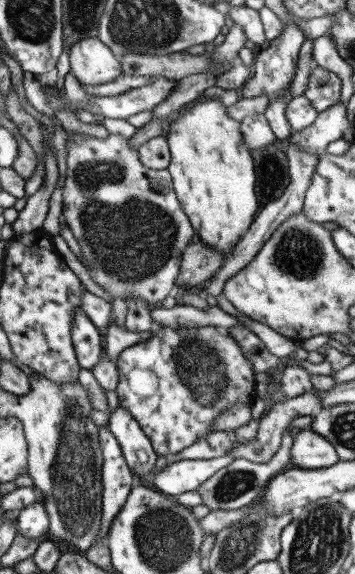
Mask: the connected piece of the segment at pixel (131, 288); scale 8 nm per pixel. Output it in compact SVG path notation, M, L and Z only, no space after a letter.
M67 132L66 147L66 173L65 180L62 186L62 215L65 219L65 224L71 230L71 234L76 239L81 253L87 261L88 267L85 267L91 276L91 279L101 286L114 299L120 297L124 301L131 296L137 296L139 299L144 299L149 307L154 307L167 295L174 293L174 285L176 275L179 269L179 260L184 247L190 243L191 237L195 230L191 228L191 223L185 212L182 210L181 204L177 201L176 195L172 188L170 173L167 168L162 170L151 170L143 167L138 161L136 148L130 147L126 141L129 137L123 137L115 133L109 133L104 139L94 138L93 136L84 135L81 138L81 133Z

